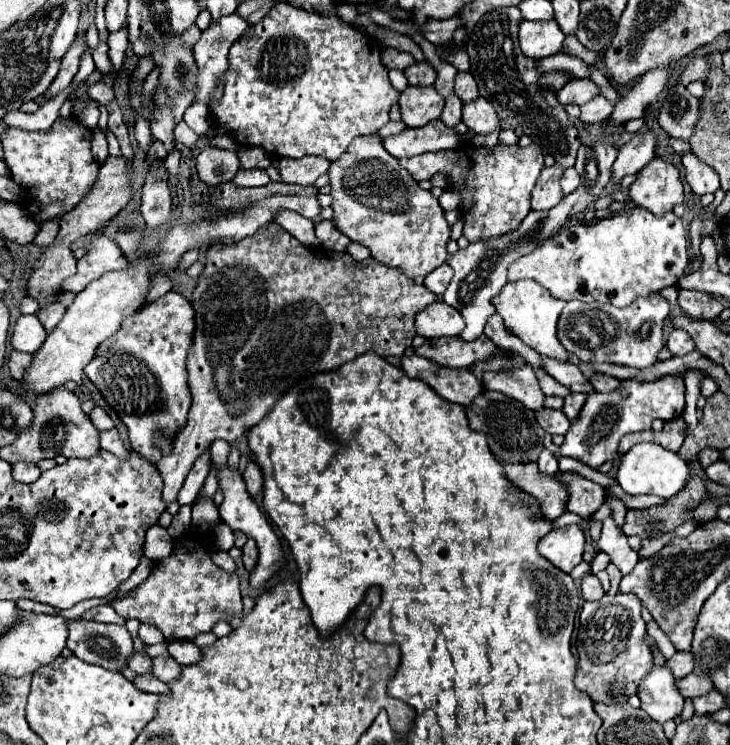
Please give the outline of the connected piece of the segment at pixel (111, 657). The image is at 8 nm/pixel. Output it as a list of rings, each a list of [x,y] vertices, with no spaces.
[[[69,619],[67,627],[67,647],[75,657],[113,671],[125,667],[125,661],[133,651],[133,639],[125,625]]]

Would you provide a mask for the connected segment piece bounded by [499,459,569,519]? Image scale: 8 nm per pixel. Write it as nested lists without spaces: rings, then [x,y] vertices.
[[[501,459],[499,463],[503,465],[505,477],[509,481],[517,481],[525,493],[541,501],[541,509],[547,519],[557,519],[561,513],[565,513],[569,489],[563,481],[559,481],[557,473],[545,475],[537,469],[537,463],[505,463]]]

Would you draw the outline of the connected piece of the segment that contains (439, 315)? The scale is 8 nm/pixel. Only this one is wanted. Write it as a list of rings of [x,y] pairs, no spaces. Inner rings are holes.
[[[435,301],[415,315],[415,331],[425,339],[459,335],[463,327],[465,323],[457,309],[445,305],[443,301]]]

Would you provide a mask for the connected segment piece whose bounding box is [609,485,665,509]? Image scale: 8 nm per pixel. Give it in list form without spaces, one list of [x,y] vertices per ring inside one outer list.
[[[613,485],[609,487],[609,491],[619,497],[627,509],[649,509],[649,507],[655,507],[655,505],[661,505],[665,503],[663,497],[657,497],[657,495],[637,495],[637,497],[629,497],[619,485]]]

